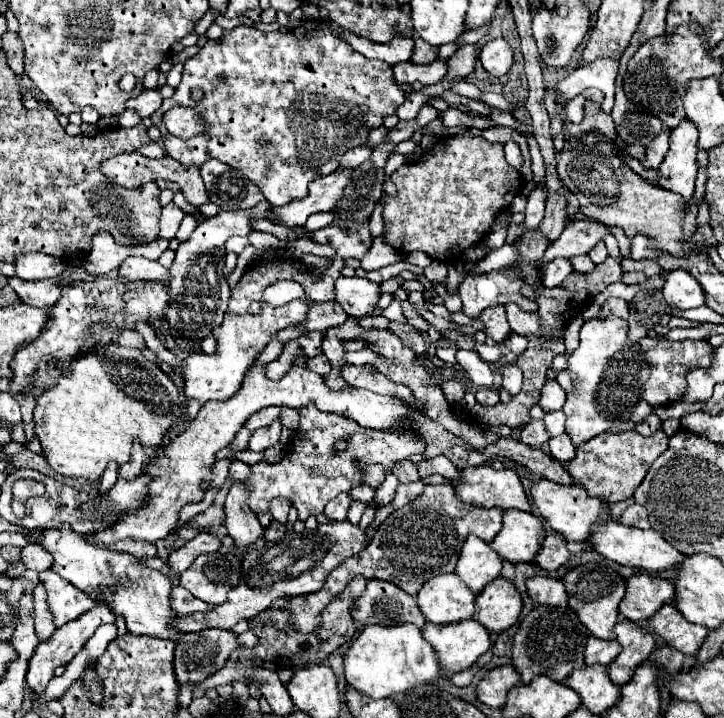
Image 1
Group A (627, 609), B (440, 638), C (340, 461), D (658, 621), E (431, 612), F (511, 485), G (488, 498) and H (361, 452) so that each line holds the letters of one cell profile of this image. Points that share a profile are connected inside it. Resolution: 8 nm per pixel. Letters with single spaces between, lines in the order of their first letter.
A
B
C H
D
E
F G

